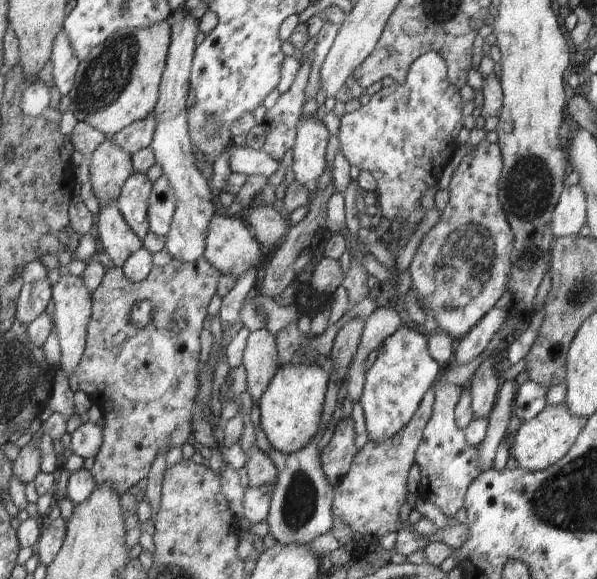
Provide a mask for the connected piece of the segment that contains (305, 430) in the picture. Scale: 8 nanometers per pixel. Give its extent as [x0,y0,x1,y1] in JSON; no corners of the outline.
[259,362,329,456]

